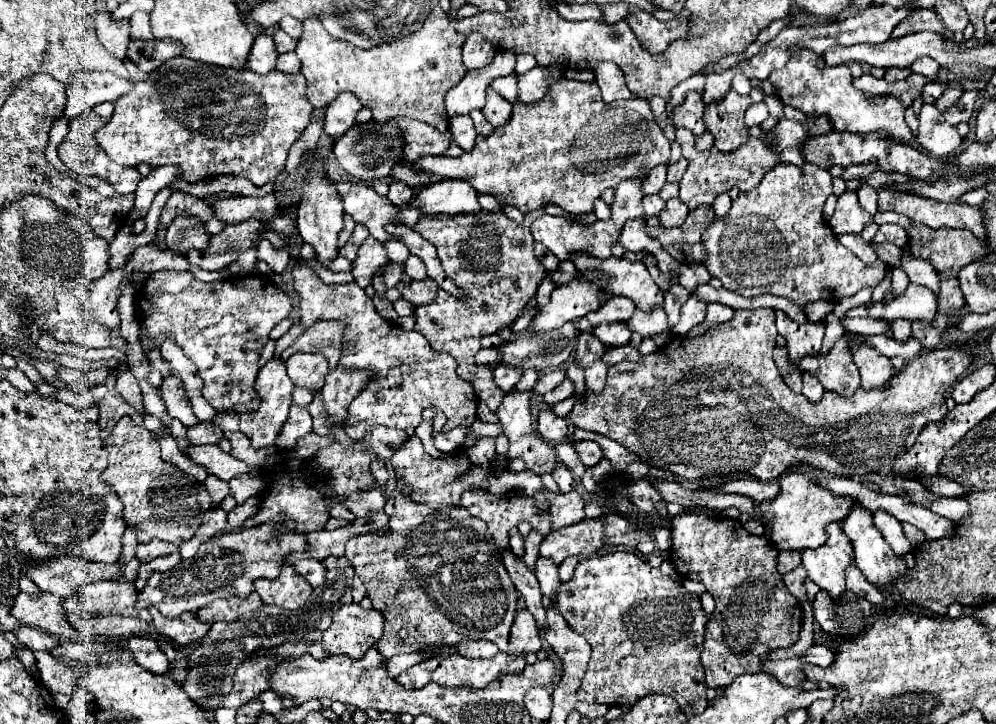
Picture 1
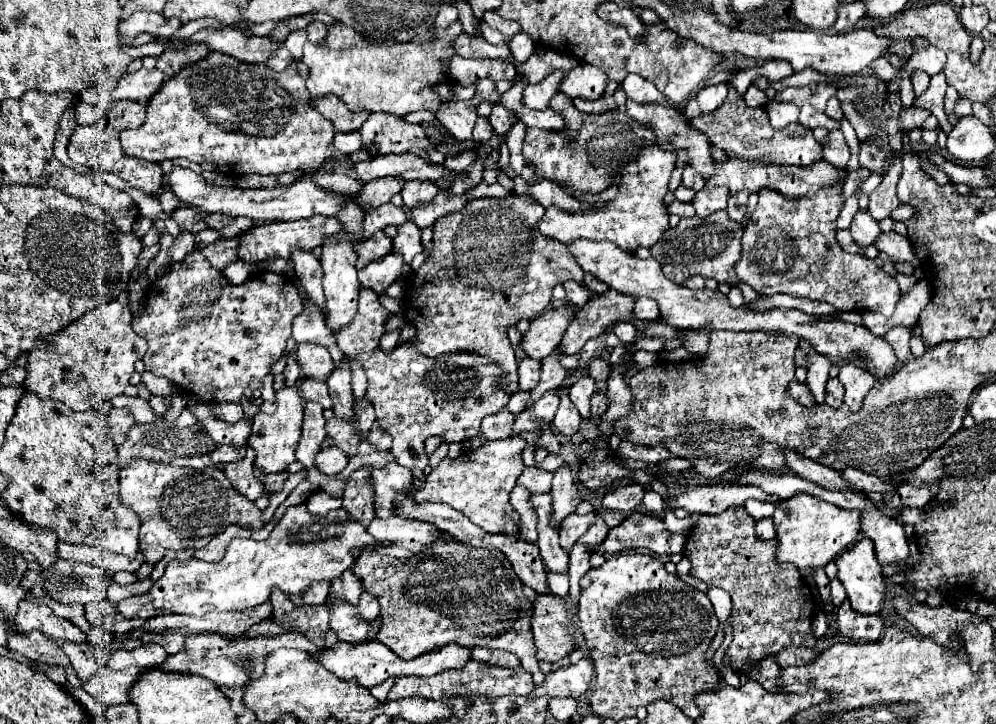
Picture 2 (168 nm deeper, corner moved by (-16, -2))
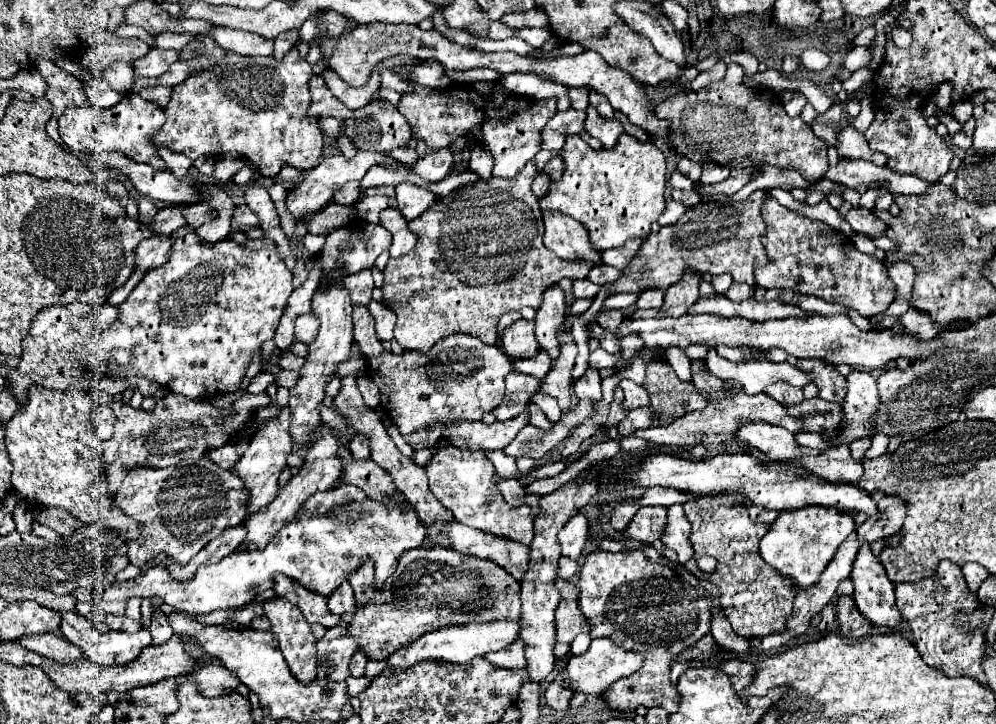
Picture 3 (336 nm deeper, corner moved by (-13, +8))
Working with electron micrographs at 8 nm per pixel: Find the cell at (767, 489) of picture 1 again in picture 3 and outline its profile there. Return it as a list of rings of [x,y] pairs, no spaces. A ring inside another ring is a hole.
[[[655,486],[649,488],[643,498],[641,498],[641,506],[671,506],[671,504],[685,504],[691,496],[685,494],[683,490],[673,490],[673,488],[663,488],[663,486]]]

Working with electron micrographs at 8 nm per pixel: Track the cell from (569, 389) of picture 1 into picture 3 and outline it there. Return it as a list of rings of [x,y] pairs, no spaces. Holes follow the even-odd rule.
[[[587,368],[587,372],[579,380],[575,380],[573,392],[575,392],[575,396],[579,400],[581,398],[599,400],[601,398],[601,378],[599,378],[599,372],[595,368]]]

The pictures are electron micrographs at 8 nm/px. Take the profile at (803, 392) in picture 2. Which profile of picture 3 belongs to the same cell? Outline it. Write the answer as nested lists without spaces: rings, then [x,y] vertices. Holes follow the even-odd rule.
[[[779,380],[771,386],[767,386],[765,394],[769,394],[771,398],[775,398],[781,404],[799,404],[799,402],[803,402],[803,390],[791,386],[785,380]]]

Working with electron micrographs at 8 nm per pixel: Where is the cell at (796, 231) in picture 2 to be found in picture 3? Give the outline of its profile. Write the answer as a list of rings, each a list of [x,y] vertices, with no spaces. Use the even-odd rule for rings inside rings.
[[[767,194],[765,202],[761,204],[761,216],[763,216],[763,222],[767,226],[765,238],[761,242],[767,250],[769,262],[765,266],[755,266],[757,286],[793,288],[795,292],[801,292],[801,294],[817,296],[817,298],[823,298],[827,302],[837,302],[837,304],[843,304],[847,308],[855,308],[865,318],[883,314],[887,310],[887,306],[895,300],[895,284],[891,282],[885,264],[879,258],[863,254],[857,248],[853,248],[853,242],[849,238],[839,236],[825,222],[811,220],[811,218],[807,218],[807,216],[803,216],[787,206],[781,206],[771,194]]]

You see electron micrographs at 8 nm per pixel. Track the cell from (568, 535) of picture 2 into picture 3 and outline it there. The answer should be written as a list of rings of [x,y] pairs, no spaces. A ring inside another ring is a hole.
[[[583,512],[573,514],[573,518],[567,520],[567,524],[559,532],[559,544],[563,556],[569,556],[577,560],[583,552],[583,546],[587,542],[587,516]]]

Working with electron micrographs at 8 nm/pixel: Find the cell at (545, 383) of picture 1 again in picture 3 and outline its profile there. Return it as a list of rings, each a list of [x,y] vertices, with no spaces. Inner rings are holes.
[[[521,412],[517,418],[495,422],[495,424],[483,424],[483,422],[453,422],[453,430],[449,434],[443,434],[443,438],[449,438],[453,446],[465,446],[469,450],[499,450],[507,446],[521,428],[529,424],[529,412]]]

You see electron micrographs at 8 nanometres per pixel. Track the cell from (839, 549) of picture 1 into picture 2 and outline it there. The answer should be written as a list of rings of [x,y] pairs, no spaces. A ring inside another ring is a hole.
[[[862,538],[850,552],[838,558],[838,580],[844,584],[856,612],[880,614],[886,598],[886,582],[874,556],[872,540]]]

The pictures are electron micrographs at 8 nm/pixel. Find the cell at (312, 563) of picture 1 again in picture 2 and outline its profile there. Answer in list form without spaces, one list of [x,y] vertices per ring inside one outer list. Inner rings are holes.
[[[314,582],[308,590],[304,590],[302,594],[296,594],[296,596],[290,596],[290,600],[296,604],[296,606],[314,606],[314,604],[322,604],[326,600],[330,592],[330,584],[324,582],[324,584],[318,584]]]

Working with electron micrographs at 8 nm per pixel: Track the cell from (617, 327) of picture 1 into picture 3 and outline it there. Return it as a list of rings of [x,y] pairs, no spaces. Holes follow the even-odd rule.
[[[603,310],[603,312],[599,312],[599,316],[595,318],[595,322],[597,322],[599,326],[603,326],[603,328],[607,328],[607,330],[611,330],[611,332],[617,332],[617,330],[621,328],[623,320],[625,320],[625,314],[623,314],[621,310]]]

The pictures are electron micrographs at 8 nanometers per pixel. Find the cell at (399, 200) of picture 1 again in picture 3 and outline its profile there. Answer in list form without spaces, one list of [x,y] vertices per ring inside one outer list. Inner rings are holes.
[[[441,148],[441,150],[435,150],[433,154],[421,156],[417,160],[417,164],[411,166],[411,172],[421,176],[427,182],[439,182],[451,170],[453,160],[455,160],[455,156],[447,148]]]

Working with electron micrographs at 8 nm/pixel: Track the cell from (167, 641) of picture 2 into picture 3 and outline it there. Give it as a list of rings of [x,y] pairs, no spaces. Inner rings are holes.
[[[155,610],[151,616],[151,628],[149,628],[153,642],[151,644],[163,644],[165,640],[169,640],[173,636],[173,630],[167,622],[167,616],[161,610]]]

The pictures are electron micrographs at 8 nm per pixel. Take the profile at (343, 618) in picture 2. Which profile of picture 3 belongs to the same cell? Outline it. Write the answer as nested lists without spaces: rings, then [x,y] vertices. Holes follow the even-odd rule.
[[[295,584],[295,592],[299,596],[299,608],[309,624],[321,624],[325,628],[333,628],[341,622],[339,614],[329,612],[329,608],[327,608],[329,600],[325,596],[305,590],[301,584]]]

